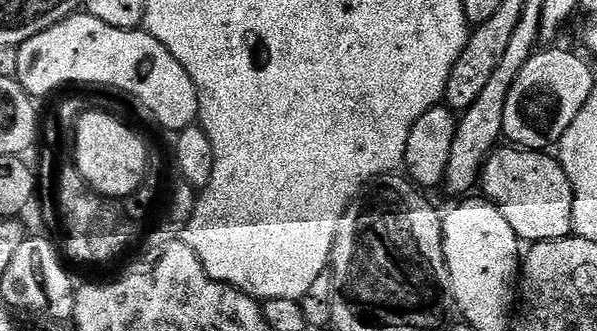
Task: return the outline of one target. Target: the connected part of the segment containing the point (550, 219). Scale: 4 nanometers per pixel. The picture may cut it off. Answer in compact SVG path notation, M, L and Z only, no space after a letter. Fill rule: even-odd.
M500 146L488 155L484 171L480 174L479 187L484 188L483 199L502 210L502 218L510 222L521 242L561 240L573 235L574 190L559 159L548 155L552 154L544 150Z

